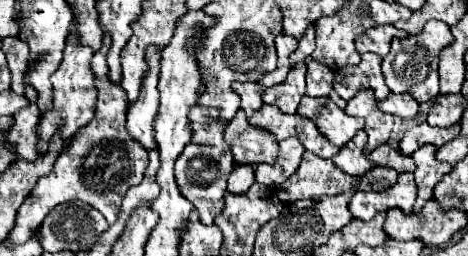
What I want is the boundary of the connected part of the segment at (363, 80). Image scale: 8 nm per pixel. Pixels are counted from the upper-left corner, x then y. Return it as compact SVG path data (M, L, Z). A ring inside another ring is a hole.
M365 53L361 55L359 65L337 69L333 89L345 101L349 101L361 89L373 89L377 101L385 99L389 95L389 89L385 85L385 77L381 71L381 57L375 53Z

